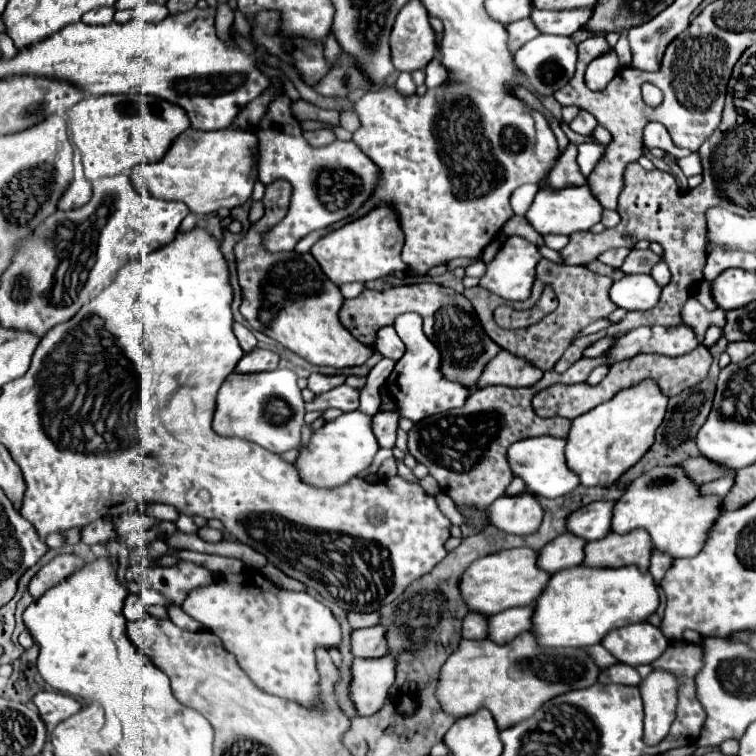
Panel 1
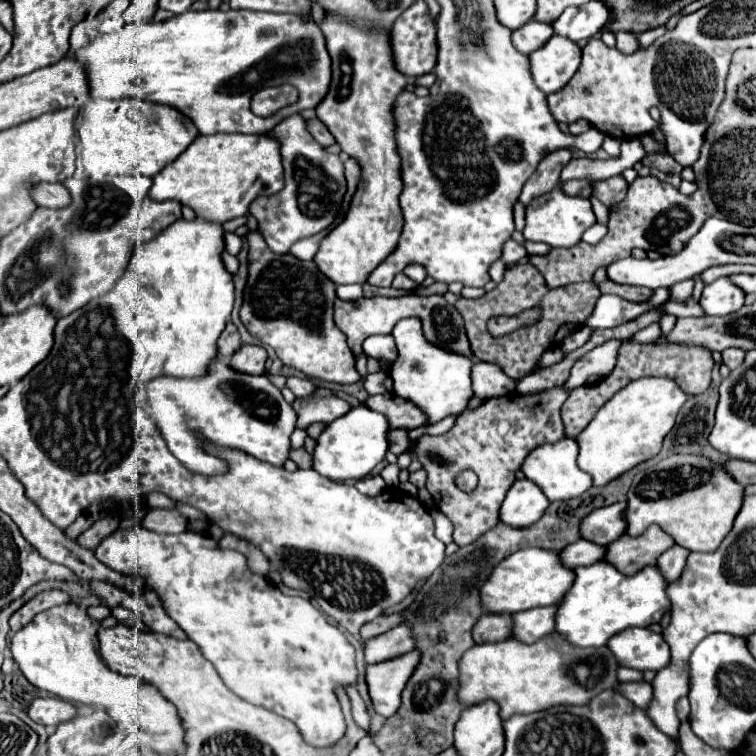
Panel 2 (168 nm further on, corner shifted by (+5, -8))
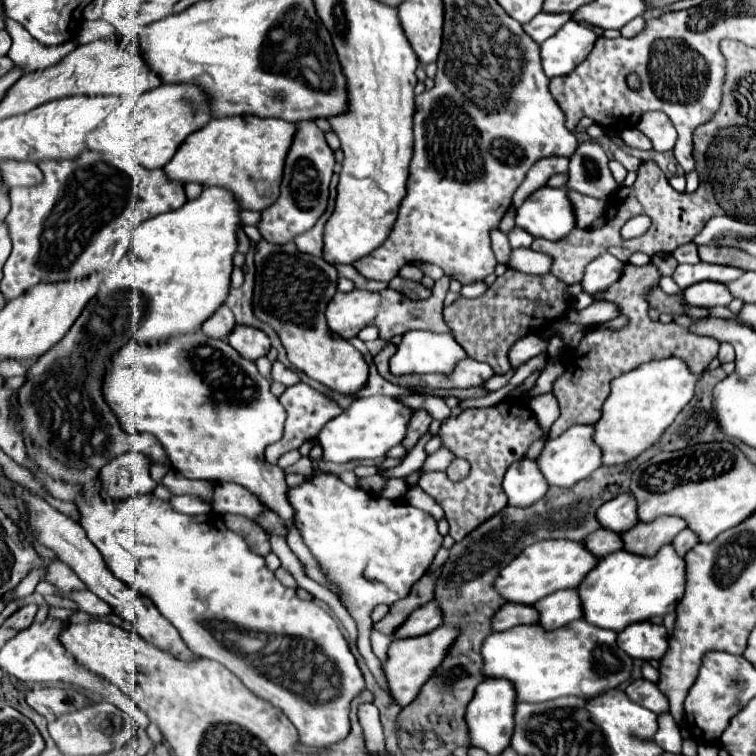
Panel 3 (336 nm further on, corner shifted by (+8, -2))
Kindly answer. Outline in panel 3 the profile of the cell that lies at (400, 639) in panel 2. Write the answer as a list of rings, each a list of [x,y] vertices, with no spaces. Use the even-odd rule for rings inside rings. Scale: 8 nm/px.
[[[433,601],[425,603],[423,607],[415,609],[407,623],[403,623],[403,627],[399,627],[395,631],[395,639],[405,639],[405,637],[417,637],[417,635],[423,635],[423,633],[429,633],[433,631],[435,627],[443,625],[443,613],[441,613],[441,607]]]

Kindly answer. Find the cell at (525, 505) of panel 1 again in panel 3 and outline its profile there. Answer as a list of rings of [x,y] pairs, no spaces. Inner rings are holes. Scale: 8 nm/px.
[[[523,457],[517,463],[509,465],[503,479],[503,489],[507,493],[509,505],[529,507],[531,503],[535,503],[547,493],[549,485],[537,461]]]

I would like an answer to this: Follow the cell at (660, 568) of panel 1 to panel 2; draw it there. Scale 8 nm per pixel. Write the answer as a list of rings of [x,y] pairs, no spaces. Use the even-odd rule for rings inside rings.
[[[674,545],[658,557],[656,567],[660,569],[660,573],[666,581],[676,581],[676,577],[680,577],[682,569],[686,565],[686,557],[688,557],[688,549],[680,549],[678,545]]]

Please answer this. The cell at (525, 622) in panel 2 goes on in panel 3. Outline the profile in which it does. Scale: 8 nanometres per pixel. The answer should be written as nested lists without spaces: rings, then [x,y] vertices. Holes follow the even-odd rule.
[[[577,589],[555,591],[553,595],[535,603],[535,607],[541,611],[539,625],[543,625],[545,629],[557,629],[557,627],[563,627],[583,617],[581,599],[579,599]]]

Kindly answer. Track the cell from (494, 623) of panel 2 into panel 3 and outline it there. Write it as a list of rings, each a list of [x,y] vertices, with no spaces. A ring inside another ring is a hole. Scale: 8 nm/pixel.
[[[505,603],[505,607],[501,607],[501,611],[497,611],[497,615],[493,617],[493,631],[507,631],[511,627],[537,621],[539,621],[539,611],[533,605]]]

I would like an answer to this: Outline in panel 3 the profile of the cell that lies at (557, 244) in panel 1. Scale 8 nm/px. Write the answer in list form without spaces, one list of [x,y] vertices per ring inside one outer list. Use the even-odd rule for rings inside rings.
[[[513,227],[513,229],[507,233],[507,237],[509,237],[511,249],[517,249],[517,247],[529,247],[531,241],[533,241],[533,237],[531,237],[527,231],[519,229],[519,227]]]

